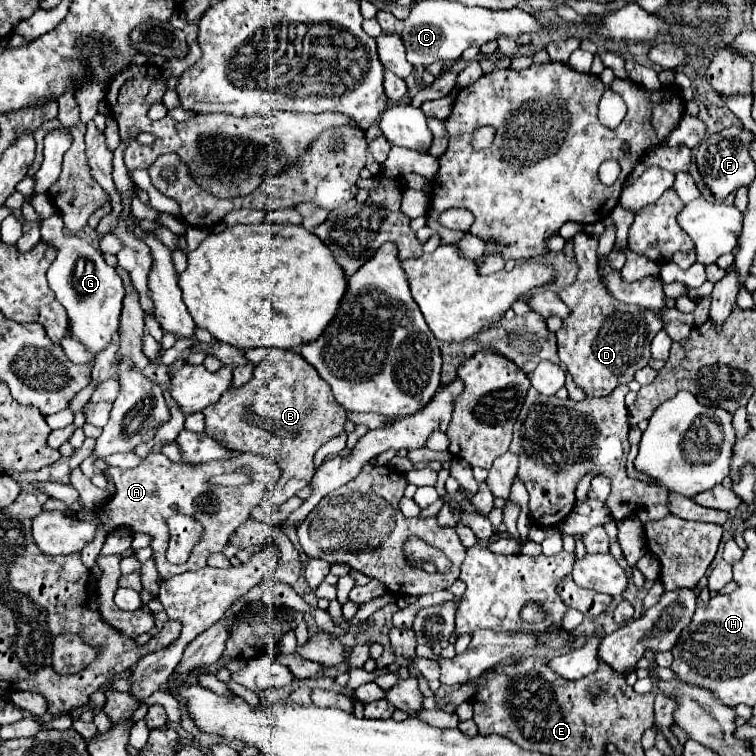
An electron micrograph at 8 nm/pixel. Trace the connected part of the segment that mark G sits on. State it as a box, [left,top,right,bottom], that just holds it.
[42,212,124,356]

